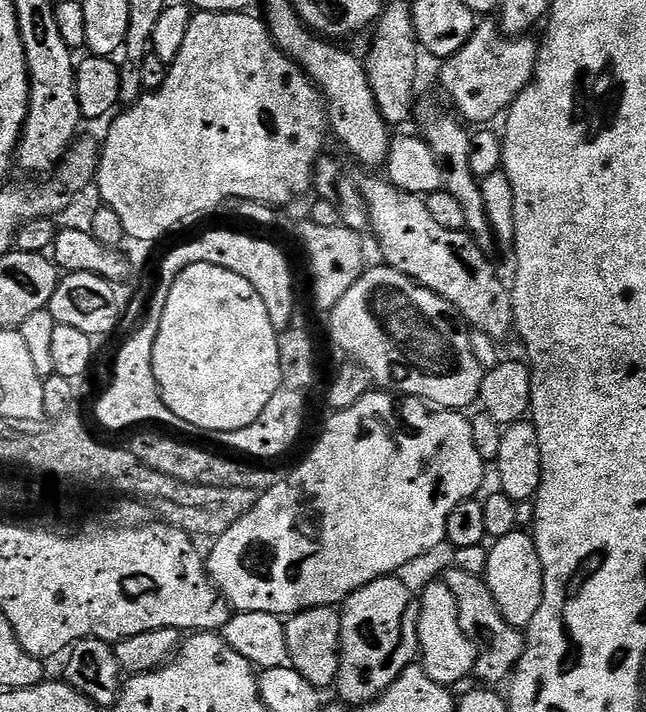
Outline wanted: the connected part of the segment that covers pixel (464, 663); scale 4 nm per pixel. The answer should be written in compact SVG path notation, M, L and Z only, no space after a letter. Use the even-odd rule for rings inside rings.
M436 578L433 584L428 584L424 588L424 593L419 593L418 603L420 613L418 614L418 663L420 667L434 678L434 682L445 686L453 686L460 678L466 678L473 674L476 667L476 653L478 651L473 639L466 631L466 625L460 620L460 611L458 610L458 598L454 598L450 586L446 586L443 579Z

